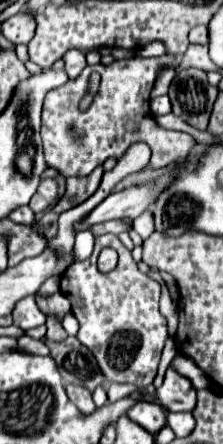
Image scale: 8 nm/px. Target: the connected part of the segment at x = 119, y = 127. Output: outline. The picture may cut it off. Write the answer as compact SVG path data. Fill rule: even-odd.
M170 56L160 58L124 58L116 60L110 66L96 64L86 66L82 74L74 80L68 80L64 86L54 88L44 98L44 110L42 110L42 140L44 140L44 160L48 168L58 170L62 176L88 176L96 166L102 166L104 160L116 158L120 160L124 152L134 142L146 142L152 150L152 158L146 168L158 170L168 168L174 162L184 160L190 150L194 148L194 138L184 132L164 130L156 124L156 118L150 110L150 90L154 86L156 76L164 66L178 68L182 56L176 60L170 60ZM90 72L100 74L100 88L94 96L88 110L80 110L78 102L88 90L88 76Z

